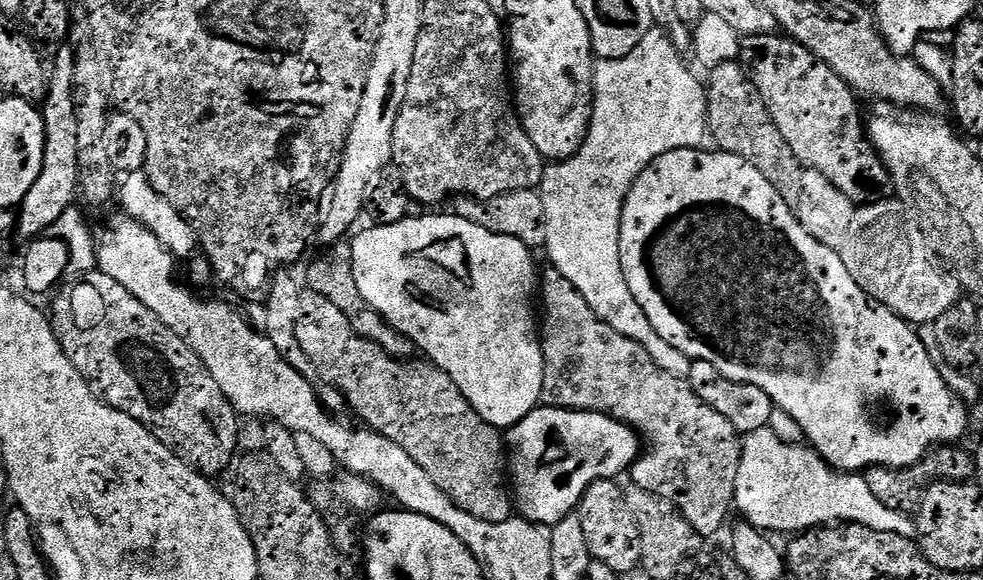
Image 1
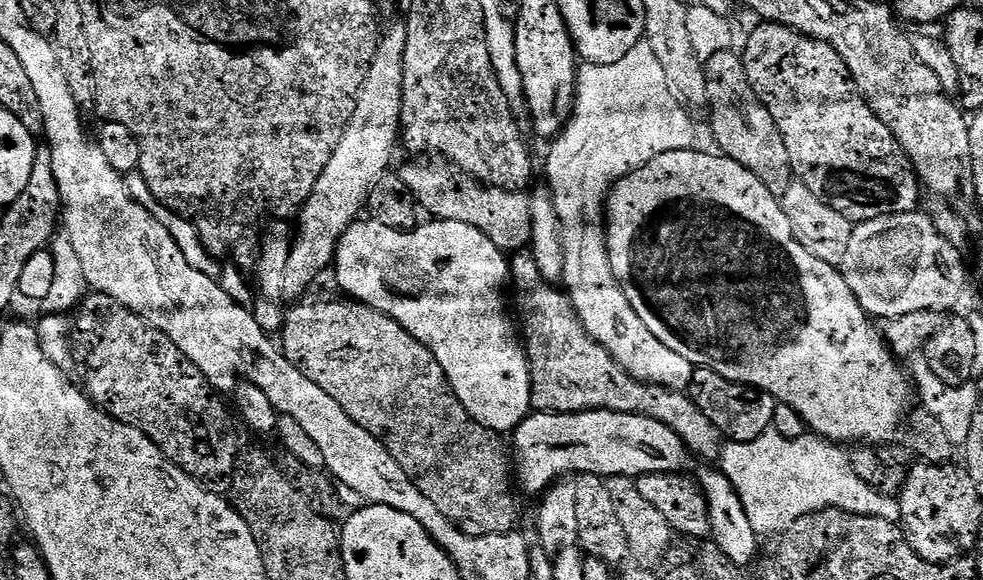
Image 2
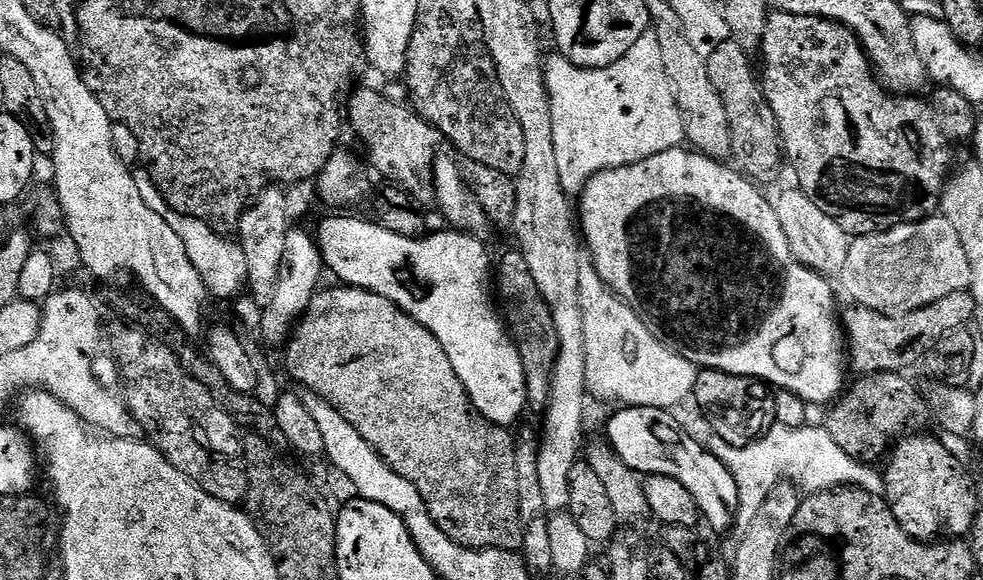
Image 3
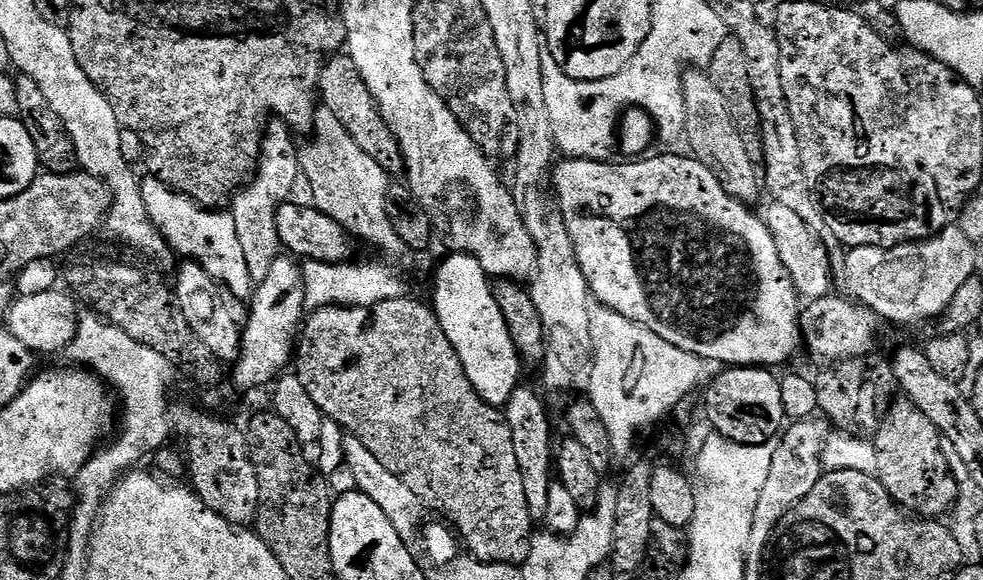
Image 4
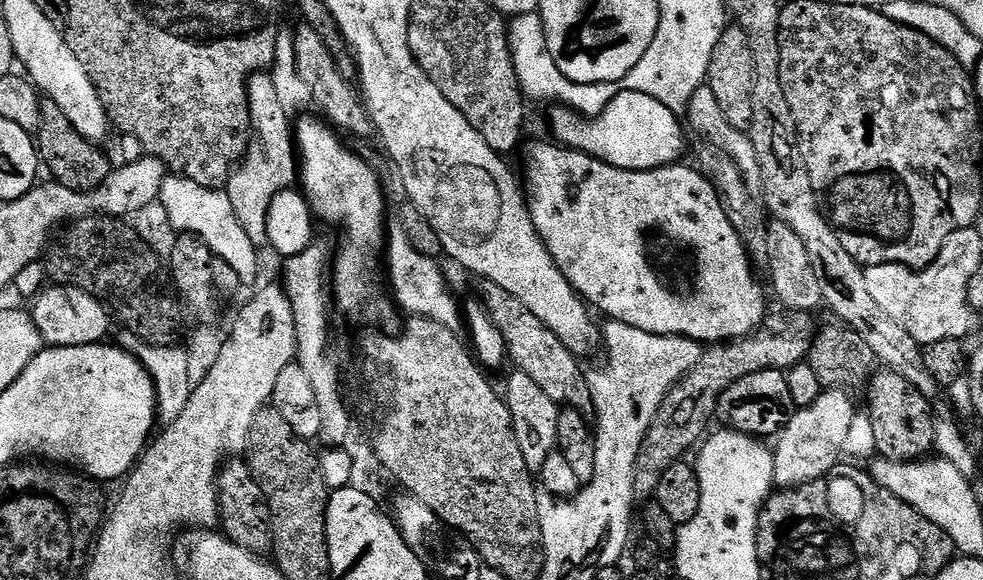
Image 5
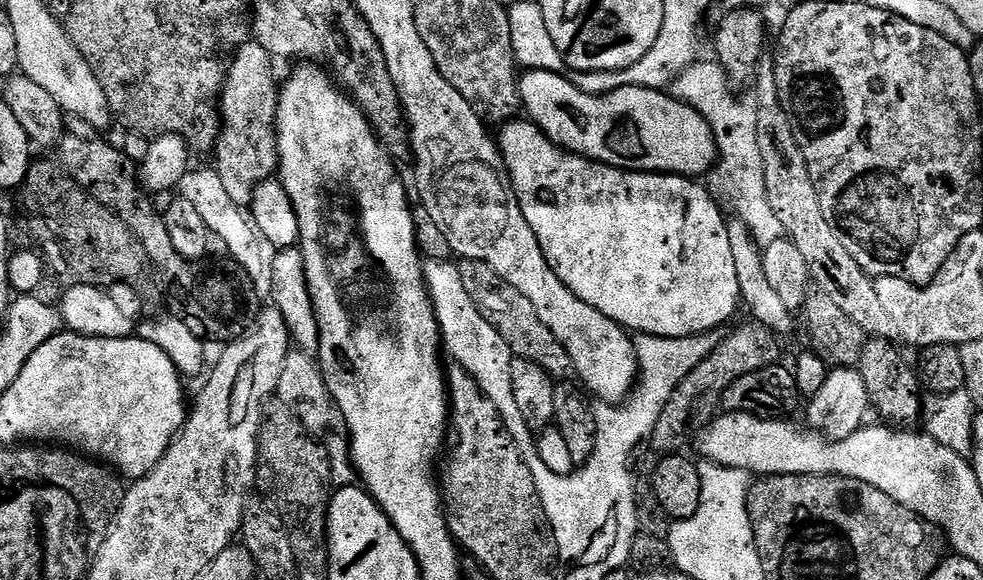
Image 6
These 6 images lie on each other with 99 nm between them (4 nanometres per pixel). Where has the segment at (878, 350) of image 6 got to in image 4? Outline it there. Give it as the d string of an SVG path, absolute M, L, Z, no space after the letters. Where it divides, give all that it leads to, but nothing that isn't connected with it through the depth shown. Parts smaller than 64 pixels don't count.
M907 398L893 399L876 429L874 443L878 466L874 473L881 486L901 508L920 518L940 518L952 508L962 492L961 485L948 471L945 441L940 432Z

